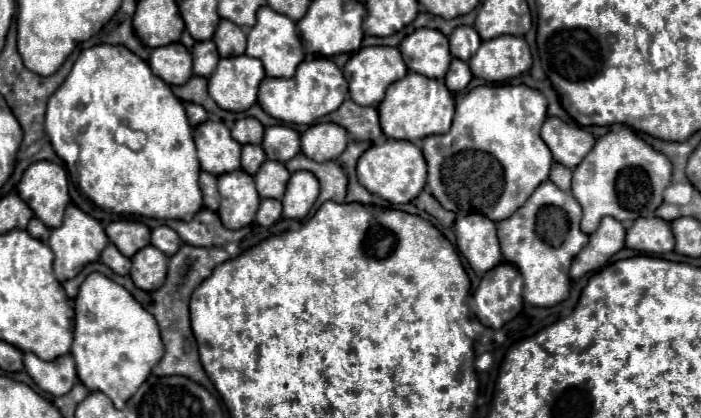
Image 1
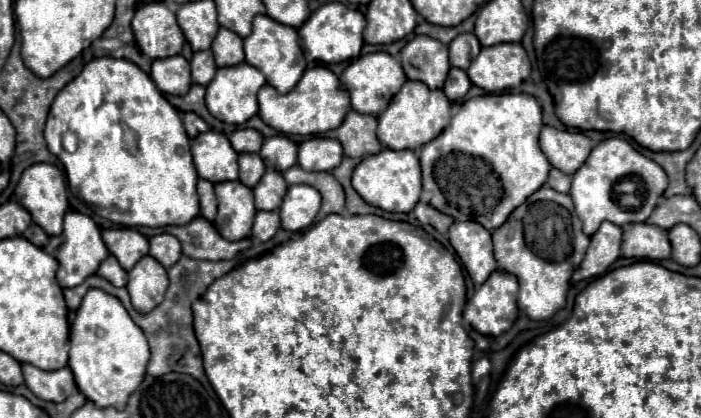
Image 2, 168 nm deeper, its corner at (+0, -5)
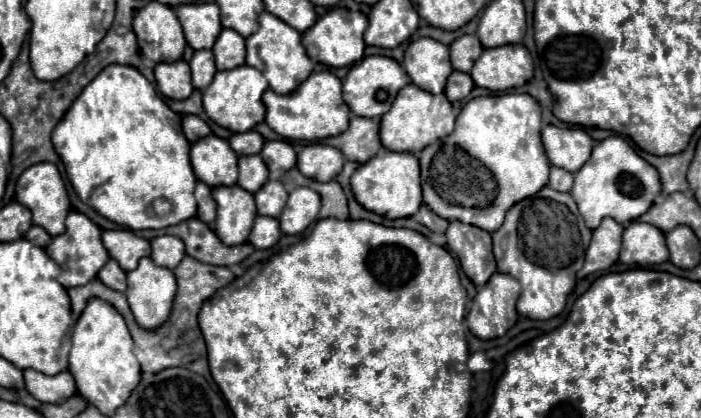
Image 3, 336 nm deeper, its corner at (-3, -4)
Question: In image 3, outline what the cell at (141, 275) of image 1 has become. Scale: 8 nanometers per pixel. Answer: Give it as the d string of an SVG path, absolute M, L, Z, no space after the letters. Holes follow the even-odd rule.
M143 258L139 260L139 266L131 272L127 272L127 302L129 302L129 308L135 316L135 322L141 326L141 328L147 328L147 330L155 330L159 328L159 324L165 324L169 314L171 314L171 304L175 300L175 292L177 292L177 282L175 282L175 276L169 268L161 268L157 266L151 258Z

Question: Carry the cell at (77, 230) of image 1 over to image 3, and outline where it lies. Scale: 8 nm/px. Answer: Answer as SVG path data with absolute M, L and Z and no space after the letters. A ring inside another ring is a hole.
M71 210L65 224L67 224L65 234L55 236L45 250L57 262L57 266L61 268L59 282L65 288L83 286L83 284L91 282L97 276L99 268L103 268L103 264L109 260L109 254L107 254L105 246L101 242L101 230L99 230L99 226L95 226L85 214L81 214L77 210Z

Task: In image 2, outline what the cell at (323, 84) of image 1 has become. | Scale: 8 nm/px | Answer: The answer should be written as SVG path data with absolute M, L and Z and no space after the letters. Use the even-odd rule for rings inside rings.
M316 65L306 69L298 85L288 93L278 93L274 87L264 85L258 93L258 105L260 105L260 119L274 127L276 131L284 135L316 135L326 133L330 129L336 129L346 113L350 111L350 97L348 91L342 89L338 77L324 65Z

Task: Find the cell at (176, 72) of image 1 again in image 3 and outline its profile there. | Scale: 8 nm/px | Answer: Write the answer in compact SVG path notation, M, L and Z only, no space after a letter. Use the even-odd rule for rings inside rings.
M183 60L171 62L171 64L165 64L165 62L157 64L155 80L157 80L159 92L173 100L185 100L193 92L191 70L189 70L189 64Z

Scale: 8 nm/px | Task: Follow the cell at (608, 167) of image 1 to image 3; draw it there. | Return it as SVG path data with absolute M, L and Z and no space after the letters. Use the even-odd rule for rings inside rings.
M609 136L597 142L587 164L575 172L571 196L577 202L579 214L583 216L587 228L595 230L607 216L611 216L619 224L637 220L651 208L659 190L661 180L657 170L649 162L645 162L621 136Z

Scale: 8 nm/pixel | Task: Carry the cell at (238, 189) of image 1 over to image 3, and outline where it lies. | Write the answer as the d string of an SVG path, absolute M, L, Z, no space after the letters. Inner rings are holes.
M217 186L213 196L217 202L215 234L223 244L245 244L257 216L253 194L239 186Z

